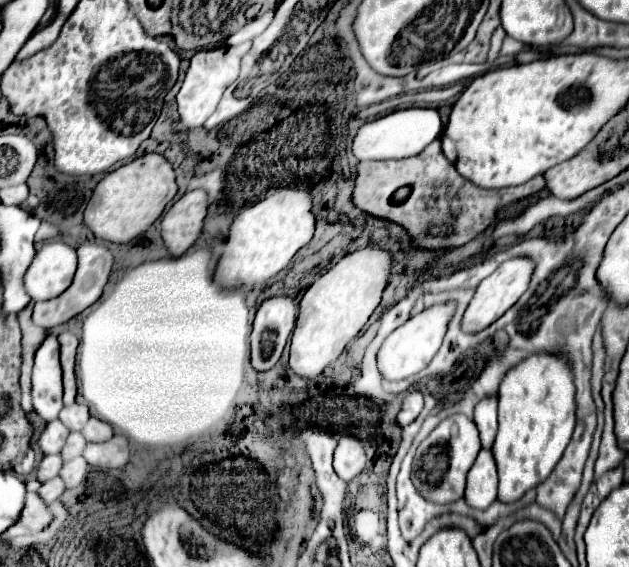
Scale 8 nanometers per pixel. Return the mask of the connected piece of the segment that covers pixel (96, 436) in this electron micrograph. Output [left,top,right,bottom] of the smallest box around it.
[82,417,114,443]

